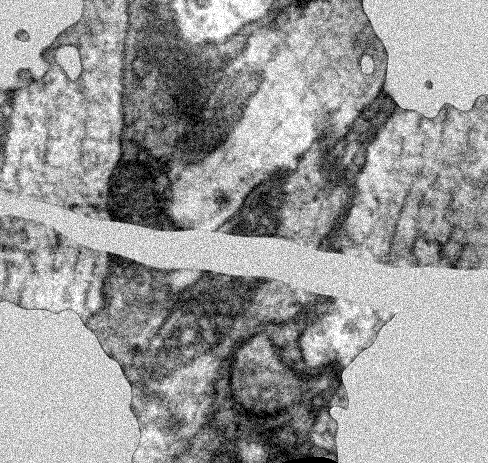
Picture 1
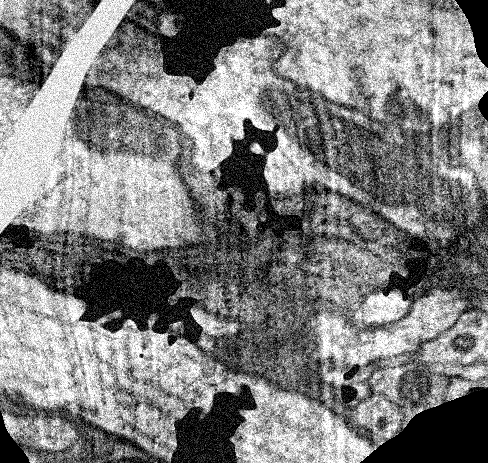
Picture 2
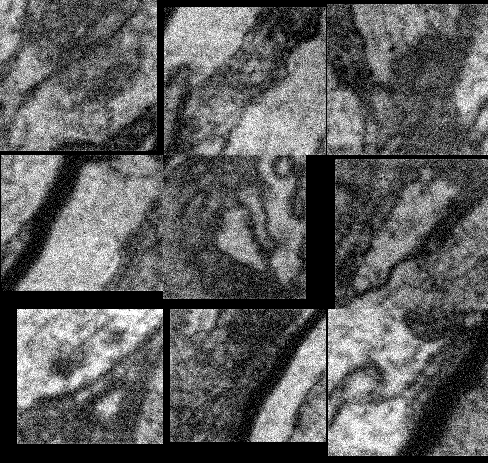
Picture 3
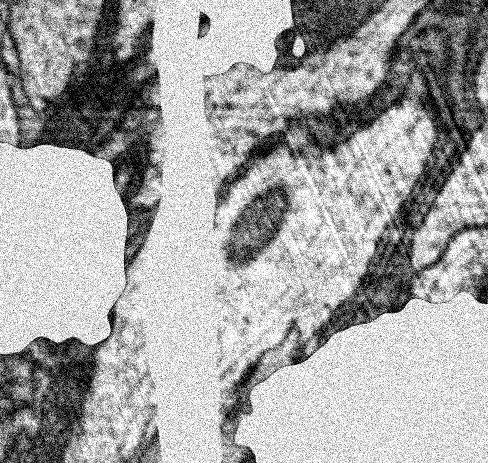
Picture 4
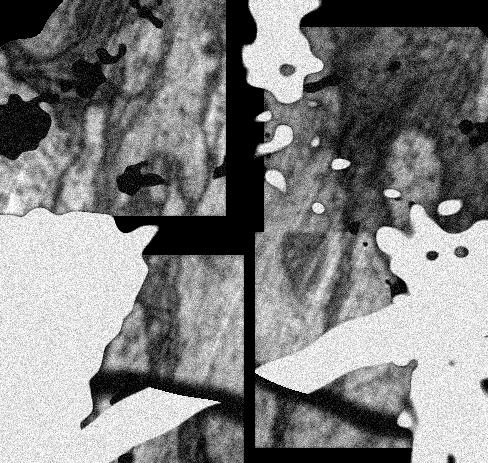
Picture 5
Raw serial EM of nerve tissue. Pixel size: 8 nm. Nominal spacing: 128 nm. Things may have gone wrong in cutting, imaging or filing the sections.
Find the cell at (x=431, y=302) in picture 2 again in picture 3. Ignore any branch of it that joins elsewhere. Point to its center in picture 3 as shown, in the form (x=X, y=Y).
(x=250, y=196)

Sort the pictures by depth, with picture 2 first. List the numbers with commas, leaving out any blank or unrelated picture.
2, 3, 4, 5, 1

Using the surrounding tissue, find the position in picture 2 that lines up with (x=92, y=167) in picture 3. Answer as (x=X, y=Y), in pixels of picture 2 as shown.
(x=236, y=213)

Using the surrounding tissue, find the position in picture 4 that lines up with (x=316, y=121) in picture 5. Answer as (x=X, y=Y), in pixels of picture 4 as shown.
(x=131, y=344)

